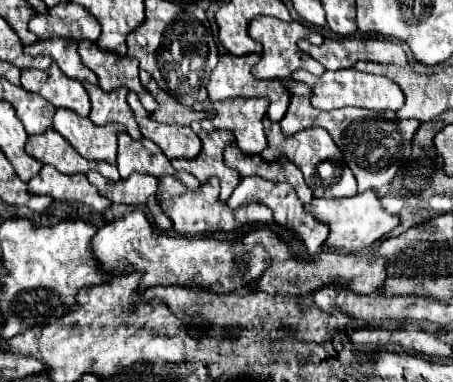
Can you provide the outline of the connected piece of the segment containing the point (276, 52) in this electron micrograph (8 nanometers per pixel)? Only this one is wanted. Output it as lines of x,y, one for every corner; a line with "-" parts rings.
257,16
255,20
251,20
249,24
249,36
253,40
259,40
263,44
263,52
261,52
261,60
255,64
253,68
253,74
257,78
263,78
263,80
269,80
269,78
291,78
291,74
299,68
307,68
311,72
315,72
317,76
323,74
321,66
309,58
305,52
299,50
297,42
301,38
311,38
311,30
299,22
281,22
277,18
271,18
271,16

